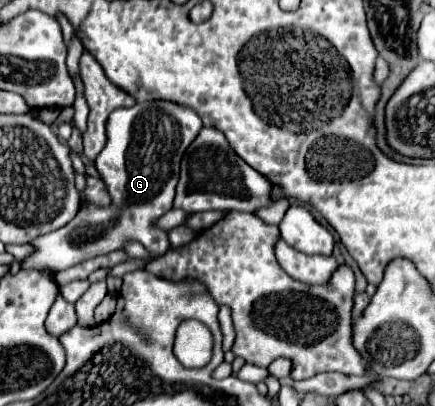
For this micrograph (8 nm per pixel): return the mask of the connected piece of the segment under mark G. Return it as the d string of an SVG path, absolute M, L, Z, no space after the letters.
M147 100L141 104L135 104L131 108L117 108L111 112L107 120L107 144L95 158L95 168L101 176L101 180L107 186L107 192L111 196L109 206L97 206L93 202L81 202L79 214L63 228L43 234L31 242L33 252L21 262L21 268L33 268L33 270L49 270L59 272L65 268L71 268L79 262L85 262L87 258L95 258L101 254L109 254L115 250L121 250L127 242L141 242L151 254L161 256L169 248L169 234L167 230L161 230L155 226L155 222L169 212L175 198L175 186L179 182L179 164L183 158L183 152L187 146L195 140L199 130L203 128L199 114L191 110L189 106L179 106L175 102L163 102L163 100Z

